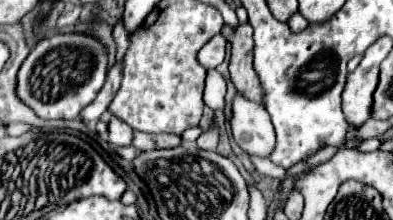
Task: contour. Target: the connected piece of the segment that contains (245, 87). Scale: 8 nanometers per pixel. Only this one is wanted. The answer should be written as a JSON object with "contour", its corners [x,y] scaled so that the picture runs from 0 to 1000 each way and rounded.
{"contour":[[[613,109],[603,136],[573,118],[562,145],[588,200],[588,373],[628,455],[669,473],[664,373],[644,318],[644,127],[634,109]]]}

